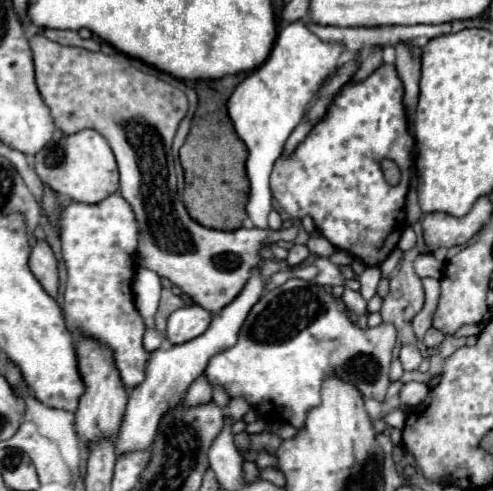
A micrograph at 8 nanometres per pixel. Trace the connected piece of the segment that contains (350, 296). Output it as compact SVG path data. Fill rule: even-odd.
M345 289L343 293L343 301L347 307L351 307L357 315L363 315L367 311L367 301L357 293L357 291L351 291L351 289Z

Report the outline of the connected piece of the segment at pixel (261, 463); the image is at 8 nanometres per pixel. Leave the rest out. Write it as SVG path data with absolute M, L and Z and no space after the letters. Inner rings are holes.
M259 451L257 453L257 457L255 457L255 465L259 467L259 469L265 469L265 467L277 467L277 457L275 457L275 453L269 453L269 451Z

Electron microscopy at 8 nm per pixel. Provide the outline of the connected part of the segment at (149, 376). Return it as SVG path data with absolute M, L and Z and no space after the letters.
M255 269L249 283L245 285L245 289L237 295L237 299L233 303L229 303L221 311L221 315L213 317L209 329L203 335L199 335L187 343L173 345L169 349L157 349L151 353L151 357L147 359L147 365L145 365L143 383L129 391L127 409L125 409L121 427L117 431L117 439L115 439L117 455L127 455L133 451L149 449L149 445L153 443L153 435L157 433L157 423L159 423L161 415L165 413L165 407L173 407L173 403L177 403L177 399L181 399L181 395L185 395L189 385L205 371L209 359L217 351L223 351L225 347L233 347L233 343L237 343L237 333L239 333L247 313L265 293L265 281L267 279L261 277L261 273Z

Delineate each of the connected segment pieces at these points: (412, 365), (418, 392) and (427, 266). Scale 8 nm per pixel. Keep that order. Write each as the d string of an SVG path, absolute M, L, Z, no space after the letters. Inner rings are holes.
M405 345L399 353L399 359L401 359L405 371L415 371L421 365L421 353L415 345Z
M405 383L399 391L401 405L415 407L417 403L421 403L421 399L425 399L425 391L429 391L429 387L425 383Z
M423 253L423 255L417 255L417 259L413 261L413 269L419 277L435 277L439 279L441 277L441 267L443 263L437 261L431 253Z

